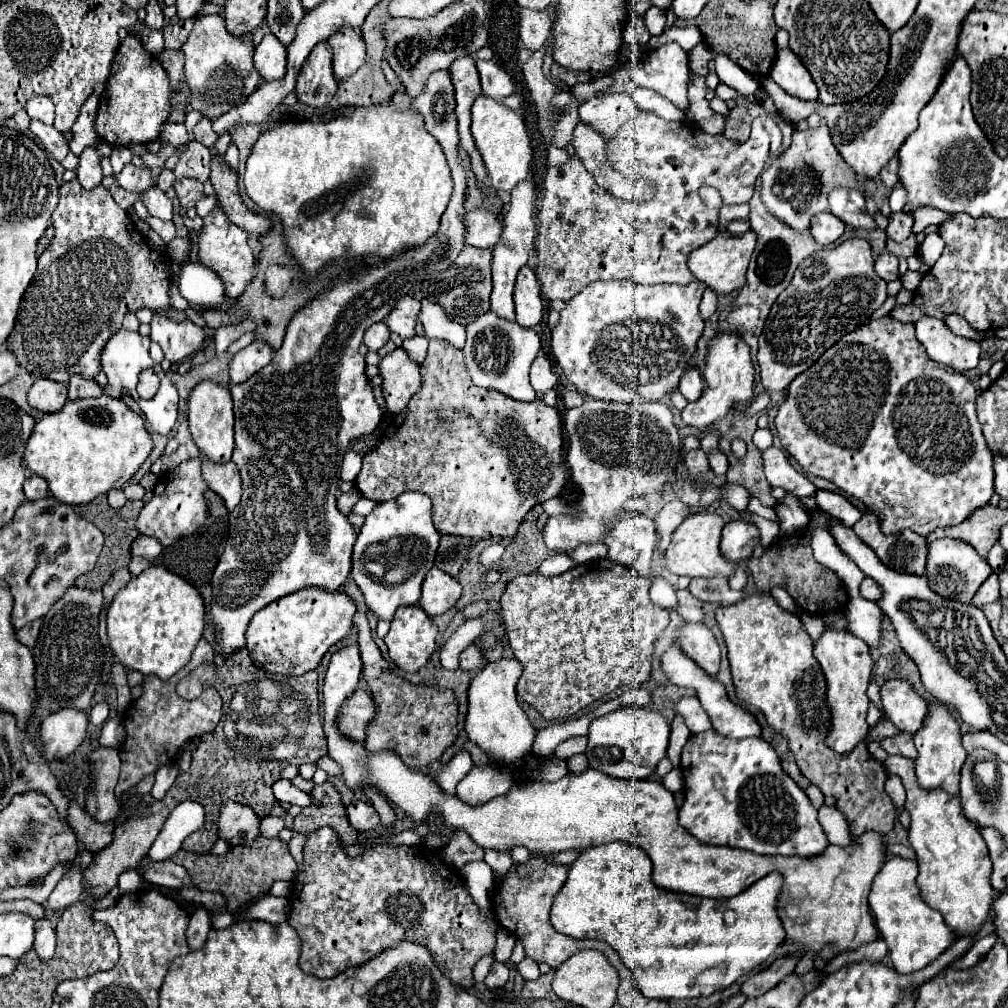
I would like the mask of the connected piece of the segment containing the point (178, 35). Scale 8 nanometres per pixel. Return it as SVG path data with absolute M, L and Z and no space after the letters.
M175 15L171 19L171 23L167 27L163 27L165 49L181 49L181 45L185 43L185 39L189 37L189 33L193 29L193 21L195 19L181 19Z

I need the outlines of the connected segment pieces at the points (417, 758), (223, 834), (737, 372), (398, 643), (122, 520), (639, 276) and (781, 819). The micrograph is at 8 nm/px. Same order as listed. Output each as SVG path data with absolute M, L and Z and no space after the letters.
M347 581L341 589L347 589L347 593L355 599L359 611L355 613L355 627L359 629L359 649L361 649L361 659L363 659L363 677L371 689L371 695L377 703L377 717L369 723L367 727L367 749L369 751L379 751L379 749L393 749L401 755L401 759L409 765L409 767L427 767L435 761L441 759L441 755L445 753L447 747L453 745L453 741L457 739L459 727L457 727L457 697L451 689L441 689L441 687L433 687L433 685L413 685L407 679L401 679L399 675L395 675L391 671L391 667L387 665L387 661L381 657L379 647L375 645L373 637L371 637L371 629L369 629L369 621L365 617L367 613L367 605L363 601L363 593L359 591L359 587L353 581Z
M227 801L219 815L219 837L231 845L247 845L261 837L261 819L249 805Z
M725 333L725 335L713 337L707 345L707 351L709 351L705 357L707 369L703 373L705 389L697 401L687 403L687 407L681 411L683 423L697 431L705 431L715 421L725 419L727 413L733 411L737 405L749 405L753 401L755 369L751 365L747 343L743 339L739 339L735 333Z
M419 605L399 607L385 635L389 657L407 673L421 669L429 661L435 651L435 639L437 627Z
M105 495L93 499L93 501L87 503L87 505L75 507L75 511L77 511L83 519L91 521L93 525L97 525L97 527L103 531L103 535L105 535L105 547L103 547L103 551L101 551L101 555L99 555L99 561L97 561L95 569L93 569L91 573L87 573L85 577L79 577L79 579L77 579L77 587L85 587L85 589L91 589L91 591L101 591L103 585L109 581L109 577L111 577L117 569L129 565L129 561L131 561L131 543L141 535L141 533L137 531L137 527L135 527L135 517L139 515L141 507L143 507L143 501L137 499L137 501L133 501L133 503L125 503L121 509L111 509Z
M639 109L635 117L619 129L619 133L607 145L607 157L621 175L633 183L640 180L655 185L655 199L649 203L633 203L625 199L615 199L611 193L601 189L595 179L587 173L585 165L577 157L561 167L549 167L545 175L545 195L539 211L539 237L537 237L537 277L541 281L541 291L547 299L569 301L583 287L593 281L605 279L633 279L643 285L657 283L679 283L687 285L693 281L687 269L687 257L697 247L705 245L715 237L719 209L709 209L699 197L703 185L715 187L721 195L723 205L749 203L753 197L757 175L763 171L767 157L779 153L781 149L781 129L771 115L761 115L753 121L751 137L745 143L733 143L725 135L709 135L693 123L667 123L657 115Z
M713 729L691 735L681 757L685 777L685 801L679 809L679 825L705 845L729 845L763 855L817 857L827 849L827 837L819 825L817 811L797 783L783 773L775 749L761 737L731 739Z

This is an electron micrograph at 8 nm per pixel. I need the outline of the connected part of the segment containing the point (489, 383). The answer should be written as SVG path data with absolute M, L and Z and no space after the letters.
M485 313L467 325L467 343L463 347L465 365L477 387L495 389L519 401L535 401L537 393L529 383L529 367L541 349L541 341L533 329L513 325L493 313Z

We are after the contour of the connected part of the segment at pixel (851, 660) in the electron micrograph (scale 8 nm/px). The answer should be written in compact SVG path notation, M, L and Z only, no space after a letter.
M827 629L815 641L815 657L823 667L827 679L827 703L831 707L831 731L827 745L837 753L849 753L861 739L867 737L869 725L865 723L869 697L867 687L873 673L873 657L867 649L867 643L855 637L849 631L831 631Z

